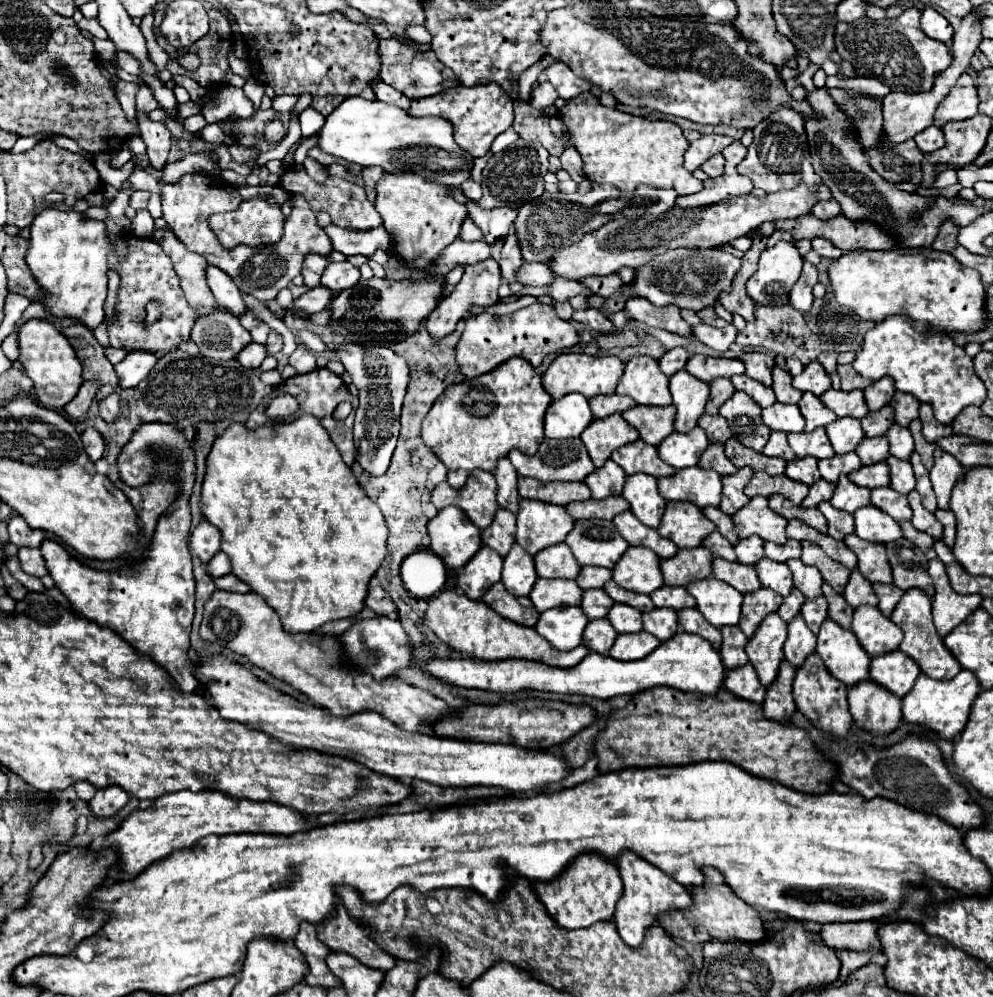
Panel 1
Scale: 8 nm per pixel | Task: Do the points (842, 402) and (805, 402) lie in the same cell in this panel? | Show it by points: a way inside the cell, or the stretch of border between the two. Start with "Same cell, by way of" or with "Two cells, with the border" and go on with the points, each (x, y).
Two cells, with the border (820, 398), (820, 401), (822, 401), (822, 403), (826, 407), (828, 407), (828, 409), (834, 411), (834, 413), (839, 418)

